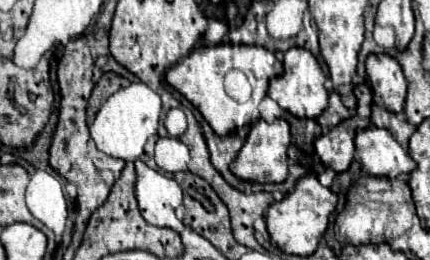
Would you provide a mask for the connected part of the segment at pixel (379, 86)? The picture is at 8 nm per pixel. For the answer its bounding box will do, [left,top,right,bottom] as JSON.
[365,53,407,113]

